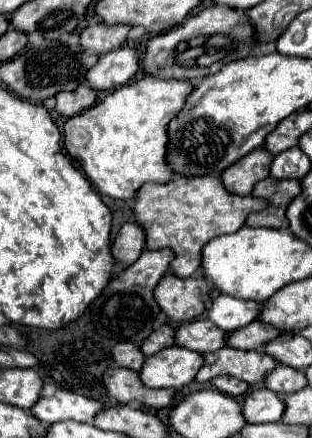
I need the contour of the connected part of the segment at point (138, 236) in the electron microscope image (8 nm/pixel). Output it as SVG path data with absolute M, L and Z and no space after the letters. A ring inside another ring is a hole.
M127 221L117 239L113 241L113 257L121 267L127 267L139 259L139 255L145 249L145 233L143 227L139 227L137 221Z

